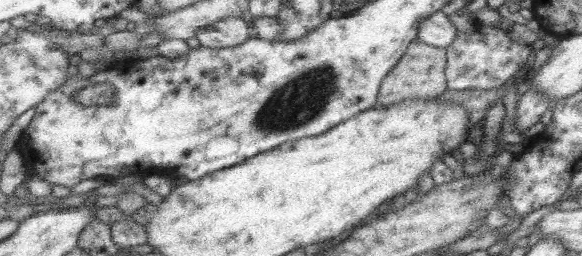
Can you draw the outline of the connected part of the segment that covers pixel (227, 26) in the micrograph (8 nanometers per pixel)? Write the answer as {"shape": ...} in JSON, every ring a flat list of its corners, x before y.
{"shape":[[228,17,216,23,200,28,196,35,202,47,222,49,237,47,250,39,253,29,242,17]]}

